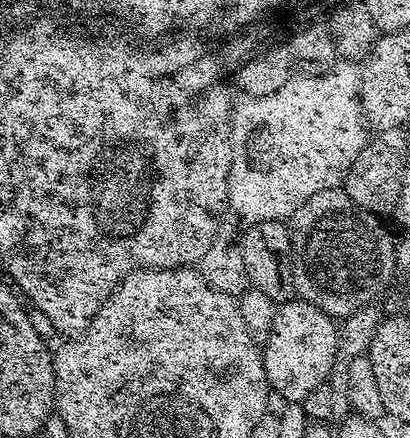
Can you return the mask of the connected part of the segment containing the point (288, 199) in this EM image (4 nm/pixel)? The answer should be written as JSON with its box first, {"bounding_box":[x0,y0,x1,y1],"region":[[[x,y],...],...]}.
{"bounding_box":[228,61,370,225],"region":[[[352,61],[337,62],[332,71],[324,76],[308,76],[301,73],[293,74],[292,78],[278,89],[278,93],[270,93],[266,97],[237,94],[232,100],[232,164],[228,178],[228,206],[231,214],[241,224],[251,225],[262,221],[288,221],[314,193],[322,193],[326,189],[334,189],[343,184],[347,171],[358,157],[358,153],[370,142],[369,128],[366,126],[364,109],[360,105],[360,71],[357,64]]]}

